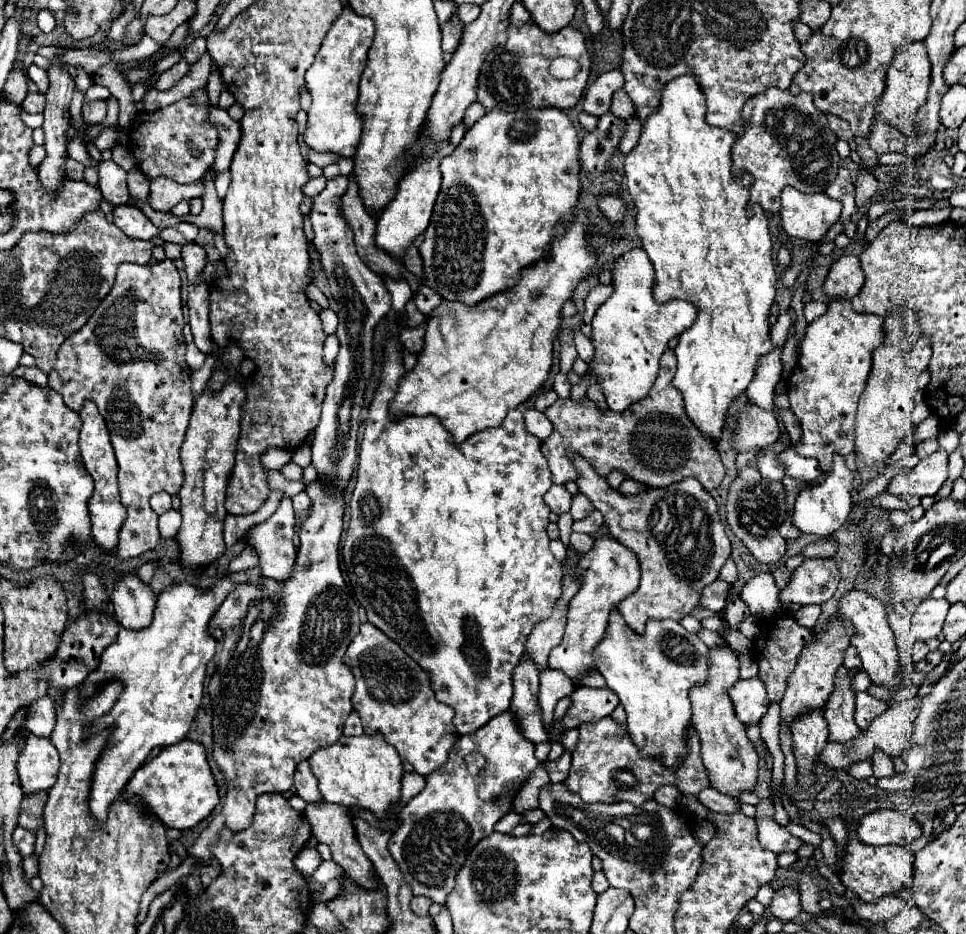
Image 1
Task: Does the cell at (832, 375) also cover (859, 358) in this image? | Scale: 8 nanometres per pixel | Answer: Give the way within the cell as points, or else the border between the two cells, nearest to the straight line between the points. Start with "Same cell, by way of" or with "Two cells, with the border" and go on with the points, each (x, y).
Same cell, by way of (855, 362)

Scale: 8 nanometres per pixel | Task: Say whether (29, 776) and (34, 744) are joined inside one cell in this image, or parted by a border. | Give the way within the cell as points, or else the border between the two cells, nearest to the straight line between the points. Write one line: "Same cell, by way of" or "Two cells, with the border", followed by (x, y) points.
Same cell, by way of (37, 766)

